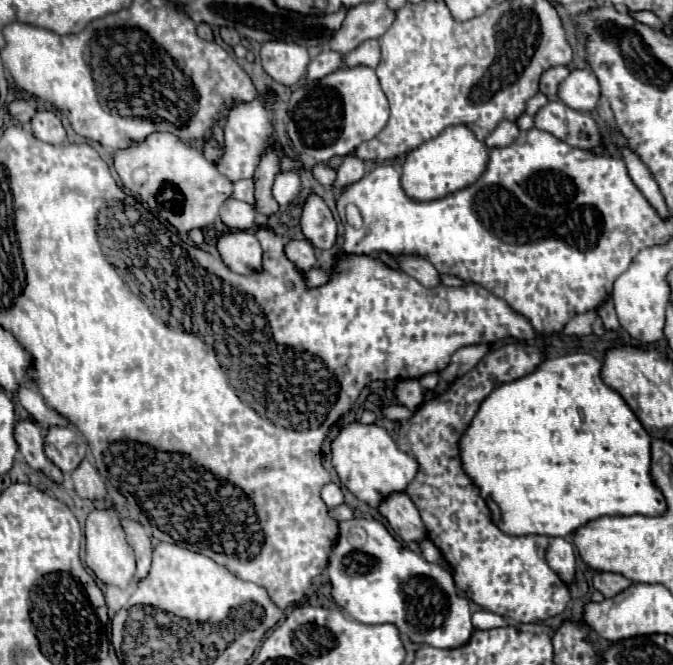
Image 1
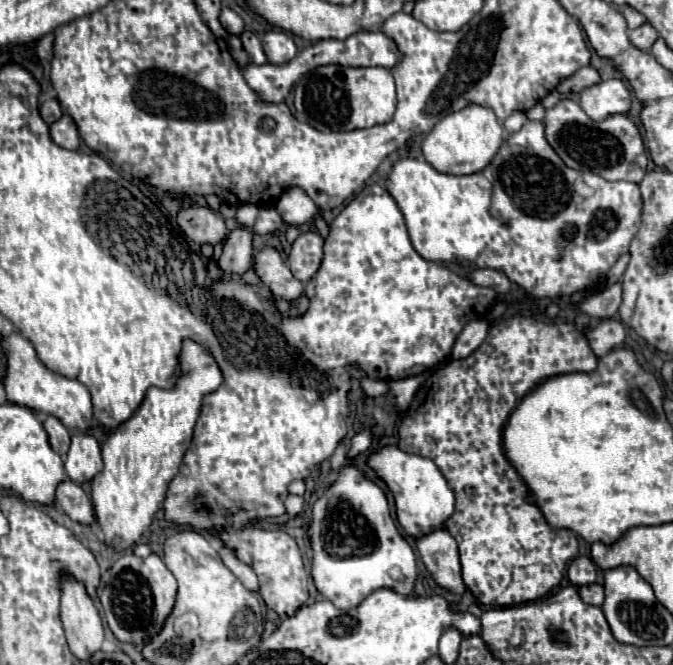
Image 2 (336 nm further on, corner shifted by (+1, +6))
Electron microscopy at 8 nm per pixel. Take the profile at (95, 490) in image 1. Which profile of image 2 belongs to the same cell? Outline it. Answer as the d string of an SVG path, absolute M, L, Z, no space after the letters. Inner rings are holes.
M81 432L73 434L71 448L65 460L67 476L73 482L83 484L91 480L95 474L99 474L101 470L103 470L103 460L101 460L101 450L97 440L89 434L81 434Z

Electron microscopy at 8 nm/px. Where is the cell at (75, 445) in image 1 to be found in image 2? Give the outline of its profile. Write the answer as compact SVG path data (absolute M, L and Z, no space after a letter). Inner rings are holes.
M47 416L47 420L43 422L47 434L49 434L49 442L53 446L53 450L57 450L61 456L67 454L69 450L69 430L55 418L55 416Z

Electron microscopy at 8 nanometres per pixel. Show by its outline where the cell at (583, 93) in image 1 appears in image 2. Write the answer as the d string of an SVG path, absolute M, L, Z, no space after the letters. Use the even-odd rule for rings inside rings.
M603 80L581 92L581 108L597 122L613 114L627 114L631 110L631 86L625 80Z

